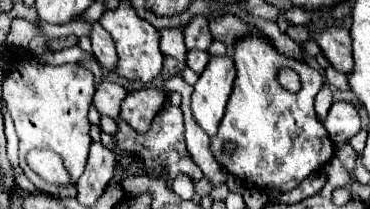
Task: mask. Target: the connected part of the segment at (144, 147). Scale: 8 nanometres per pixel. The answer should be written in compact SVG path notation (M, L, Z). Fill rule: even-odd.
M169 103L167 107L163 107L161 115L153 120L152 126L147 133L137 134L137 131L133 131L121 117L119 117L115 123L117 123L117 133L113 135L113 139L115 139L117 149L119 149L121 153L133 153L135 157L139 157L139 159L143 161L143 173L131 173L131 171L127 171L125 167L121 167L119 155L117 155L117 173L113 175L113 181L111 181L111 183L121 185L127 177L139 177L139 175L149 175L149 177L157 179L157 177L161 177L161 175L165 173L165 175L167 175L167 187L171 187L171 185L173 185L173 179L175 179L177 175L181 175L181 173L189 175L193 181L199 181L199 179L203 177L201 169L189 159L189 153L187 153L187 149L185 149L183 113L181 113L179 107L173 107L171 103Z

